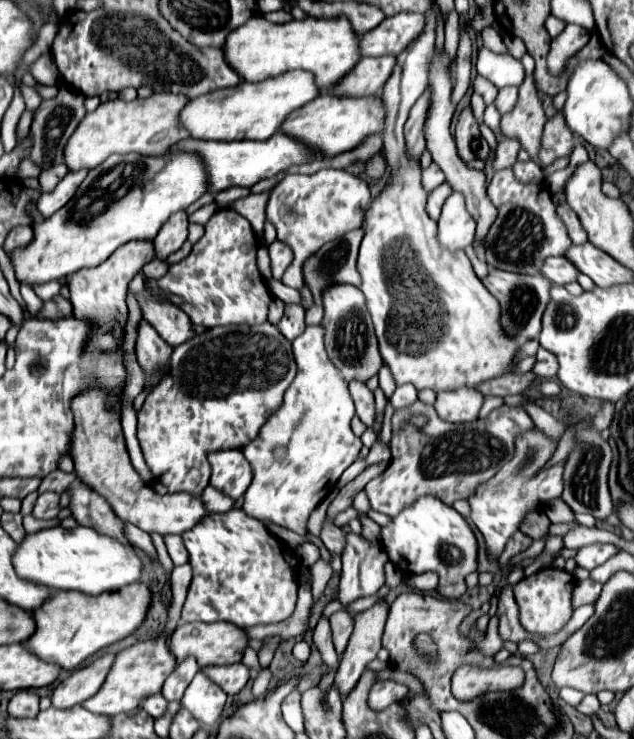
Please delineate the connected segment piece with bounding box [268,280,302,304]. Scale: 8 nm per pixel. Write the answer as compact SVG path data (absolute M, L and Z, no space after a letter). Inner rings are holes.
M268 282L268 286L272 288L272 292L274 292L274 296L278 296L282 302L286 302L286 304L300 304L300 292L298 290L290 290L288 286L284 286L282 282Z

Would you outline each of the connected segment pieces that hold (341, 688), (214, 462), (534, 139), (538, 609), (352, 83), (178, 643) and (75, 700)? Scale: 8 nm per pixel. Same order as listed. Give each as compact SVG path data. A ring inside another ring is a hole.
M384 602L374 604L370 610L356 614L354 632L348 640L348 646L344 654L340 656L334 688L340 692L342 698L346 698L358 684L364 666L376 658L378 650L382 648L380 636L386 624L388 606Z
M216 450L208 454L208 462L212 468L210 484L234 500L244 496L252 482L252 468L246 462L242 450Z
M526 76L520 88L516 108L510 114L502 116L502 132L508 138L516 138L520 144L524 144L524 150L530 154L530 160L534 160L540 168L546 168L538 158L544 124L546 116L542 110L542 102L536 94L534 76Z
M554 566L542 568L534 576L520 580L514 586L514 596L520 606L520 624L526 628L526 632L538 634L542 638L558 634L574 612L574 608L572 608L574 586L576 586L574 576L570 572L554 568Z
M396 56L362 58L362 62L354 68L354 74L350 74L342 86L334 86L334 94L378 94L392 76L394 66Z
M190 622L190 624L180 624L170 642L168 642L172 654L182 660L186 656L194 656L200 666L222 666L222 664L236 664L242 660L244 650L248 648L248 634L246 630L230 624L230 622Z
M102 656L96 662L92 662L90 666L76 670L70 678L62 680L58 684L58 688L52 694L52 706L60 708L60 710L68 710L74 708L78 704L82 704L84 700L92 698L104 684L106 674L112 666L114 656Z

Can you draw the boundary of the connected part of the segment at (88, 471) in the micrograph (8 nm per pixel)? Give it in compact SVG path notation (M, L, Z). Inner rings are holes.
M106 388L84 390L72 400L74 430L70 436L70 456L74 460L74 472L92 490L102 494L110 506L116 510L118 518L132 522L144 532L182 534L194 528L208 516L208 508L202 496L192 496L188 492L176 492L160 496L154 488L142 482L134 466L130 466L126 442L120 426L120 402L106 398Z

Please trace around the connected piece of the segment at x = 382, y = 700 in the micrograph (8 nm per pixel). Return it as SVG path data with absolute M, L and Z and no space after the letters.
M392 680L376 682L376 684L370 688L370 694L368 694L368 706L370 706L374 712L382 712L382 710L386 710L388 706L400 702L406 692L408 692L408 688L406 688L404 684L398 684L398 682L392 682Z

